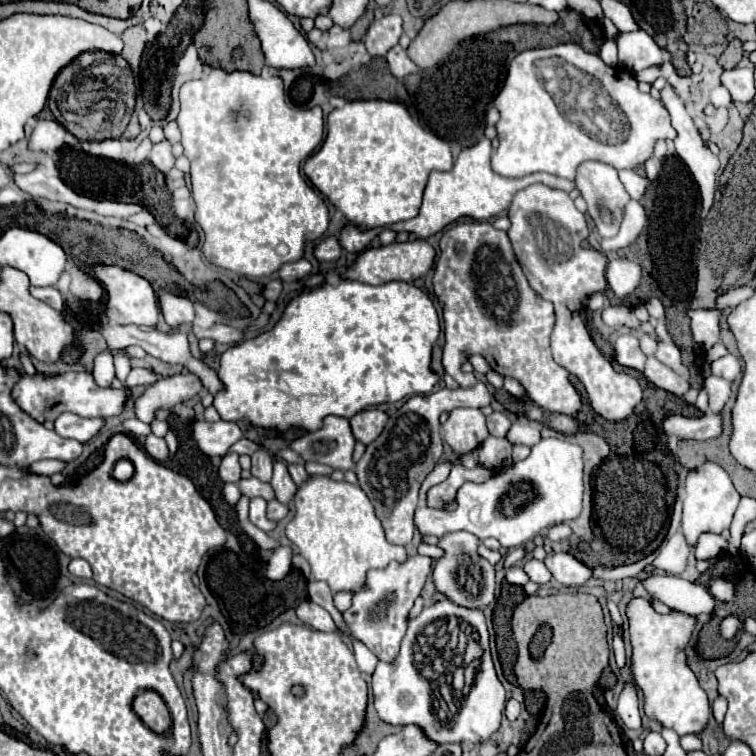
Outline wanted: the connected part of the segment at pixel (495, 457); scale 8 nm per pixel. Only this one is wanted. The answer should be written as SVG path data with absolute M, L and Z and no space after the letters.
M488 436L478 446L478 462L484 466L500 468L512 460L512 444L506 438Z

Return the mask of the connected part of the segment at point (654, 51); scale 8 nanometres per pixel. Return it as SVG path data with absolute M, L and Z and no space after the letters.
M624 32L618 38L618 56L620 68L626 72L640 72L650 66L662 66L662 48L644 32Z

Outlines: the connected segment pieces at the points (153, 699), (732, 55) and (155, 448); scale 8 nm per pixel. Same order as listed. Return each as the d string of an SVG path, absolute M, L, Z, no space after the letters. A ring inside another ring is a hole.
M144 690L142 694L138 694L132 702L132 708L154 732L166 732L172 724L164 700L154 690Z
M736 40L730 42L730 46L726 48L726 52L718 58L718 64L722 68L734 68L738 64L738 50L736 50Z
M150 434L150 436L146 438L144 448L146 448L146 452L148 452L154 460L164 462L164 460L168 458L168 444L166 444L166 440L164 440L164 438L158 438L158 436Z

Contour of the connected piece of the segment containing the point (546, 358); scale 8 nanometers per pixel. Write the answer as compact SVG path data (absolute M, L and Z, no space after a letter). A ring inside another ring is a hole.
M460 222L460 224L452 226L450 230L446 230L440 240L440 254L438 254L432 284L434 284L434 294L436 294L438 302L442 304L442 318L444 318L446 344L444 344L442 362L444 362L446 372L460 386L462 386L462 362L466 362L468 356L472 356L472 354L480 354L488 360L490 368L496 370L498 374L520 380L522 386L526 388L528 398L534 400L540 408L550 410L550 412L568 414L568 416L576 416L580 412L582 396L570 384L568 370L562 368L552 358L552 350L550 350L550 334L552 334L552 326L556 322L554 304L544 300L530 288L530 284L514 256L514 250L512 250L512 244L510 244L510 238L506 232L496 230L490 222ZM480 276L492 276L492 288L490 288L490 284L488 284L488 288L484 282L480 284ZM478 288L490 290L490 310L480 300Z

